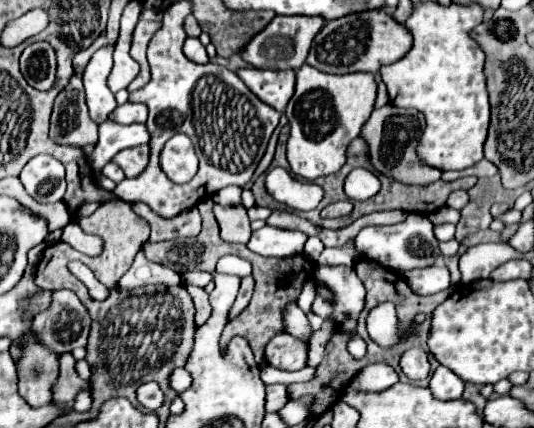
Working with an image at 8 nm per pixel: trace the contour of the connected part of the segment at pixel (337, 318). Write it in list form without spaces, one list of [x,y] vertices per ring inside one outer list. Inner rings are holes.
[[[319,265],[319,281],[325,283],[335,293],[335,301],[327,303],[321,297],[317,297],[313,301],[313,311],[321,317],[331,315],[337,325],[347,325],[351,321],[355,325],[355,319],[363,309],[363,299],[365,299],[365,287],[357,277],[355,269],[345,265],[337,267]],[[347,315],[351,315],[349,321],[345,321]]]

